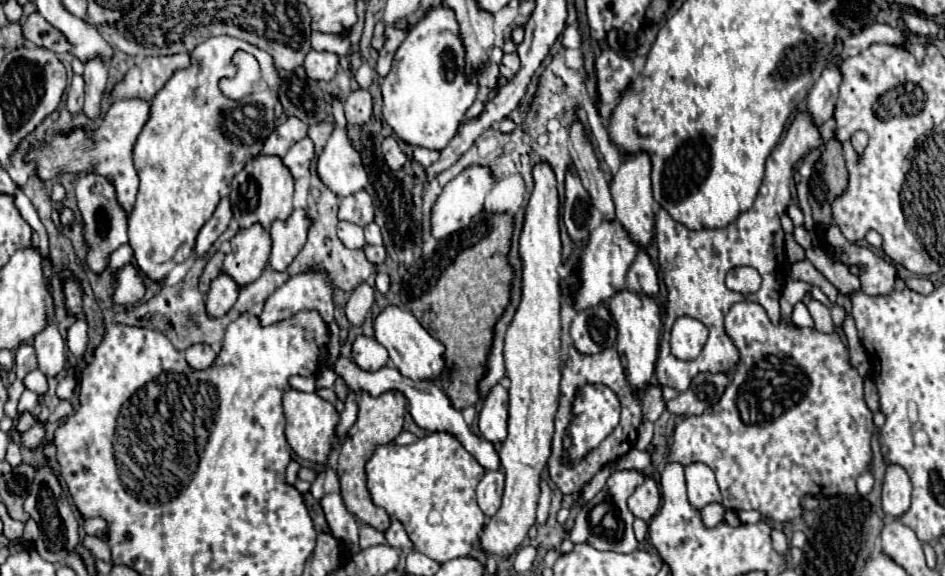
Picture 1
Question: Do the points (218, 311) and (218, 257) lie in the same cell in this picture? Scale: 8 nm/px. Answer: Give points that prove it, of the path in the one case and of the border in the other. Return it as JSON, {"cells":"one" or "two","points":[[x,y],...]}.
{"cells":"two","points":[[205,296],[207,296],[207,294],[210,292],[212,281],[216,277],[218,277],[220,273],[223,272]]}

